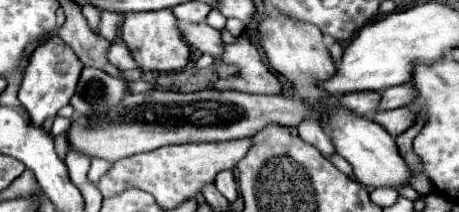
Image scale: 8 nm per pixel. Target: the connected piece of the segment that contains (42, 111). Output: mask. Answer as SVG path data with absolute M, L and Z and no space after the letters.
M57 34L45 38L35 48L19 88L19 102L29 112L33 124L41 126L47 116L55 116L63 106L69 104L71 96L75 94L75 86L81 76L81 70L83 70L81 60L77 60L77 54Z

